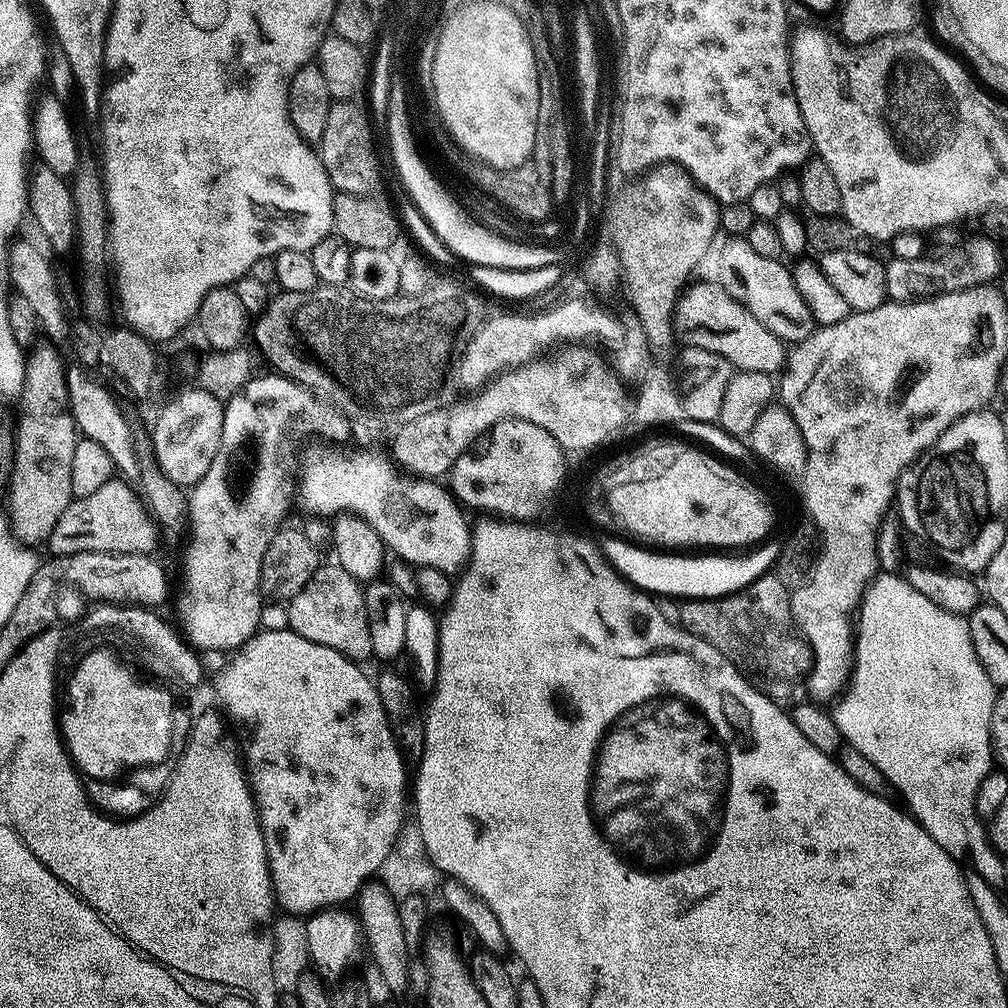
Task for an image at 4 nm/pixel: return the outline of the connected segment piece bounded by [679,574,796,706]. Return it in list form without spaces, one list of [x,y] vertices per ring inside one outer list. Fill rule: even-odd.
[[[762,575],[752,584],[726,596],[685,599],[680,604],[679,625],[685,632],[710,642],[718,654],[726,657],[765,696],[771,696],[774,703],[787,705],[792,680],[788,676],[780,676],[780,672],[791,670],[796,644],[792,641],[794,625],[790,589],[782,586],[779,576]]]

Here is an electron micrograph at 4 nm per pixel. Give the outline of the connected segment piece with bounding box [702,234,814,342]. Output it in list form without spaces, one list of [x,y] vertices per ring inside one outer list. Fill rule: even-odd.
[[[717,234],[704,255],[702,272],[722,286],[730,298],[746,306],[746,310],[750,310],[750,314],[754,314],[754,318],[758,318],[758,322],[762,322],[762,326],[780,340],[799,342],[814,331],[812,311],[798,294],[789,265],[780,260],[762,258],[762,254],[757,254],[745,237]]]

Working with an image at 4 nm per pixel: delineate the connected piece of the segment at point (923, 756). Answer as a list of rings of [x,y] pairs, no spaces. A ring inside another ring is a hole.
[[[877,575],[868,587],[863,589],[862,599],[858,605],[858,627],[854,632],[854,667],[850,683],[843,693],[843,696],[845,695],[844,701],[841,702],[836,712],[834,711],[836,725],[841,737],[846,741],[847,747],[858,750],[858,754],[862,754],[867,760],[874,762],[874,766],[883,774],[885,781],[889,785],[893,784],[896,787],[897,794],[912,807],[910,809],[911,815],[928,831],[930,838],[934,838],[934,842],[938,842],[938,846],[942,846],[942,850],[946,850],[949,856],[957,858],[963,857],[967,850],[978,850],[978,844],[981,844],[985,839],[981,835],[982,824],[979,824],[981,821],[974,809],[980,792],[980,784],[990,772],[988,762],[990,764],[992,758],[990,755],[988,720],[992,716],[992,702],[996,698],[997,689],[990,682],[990,678],[977,674],[979,672],[980,663],[976,661],[976,655],[968,637],[967,619],[953,616],[945,608],[938,607],[930,597],[922,594],[912,584],[908,583],[903,575]],[[964,840],[972,842],[972,845],[969,848],[962,846]]]

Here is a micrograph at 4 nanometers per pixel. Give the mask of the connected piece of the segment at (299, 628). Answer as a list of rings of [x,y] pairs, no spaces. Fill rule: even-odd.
[[[335,562],[321,563],[315,574],[287,605],[288,627],[318,646],[330,646],[348,660],[364,662],[372,656],[370,630],[366,622],[364,588],[342,566]]]

